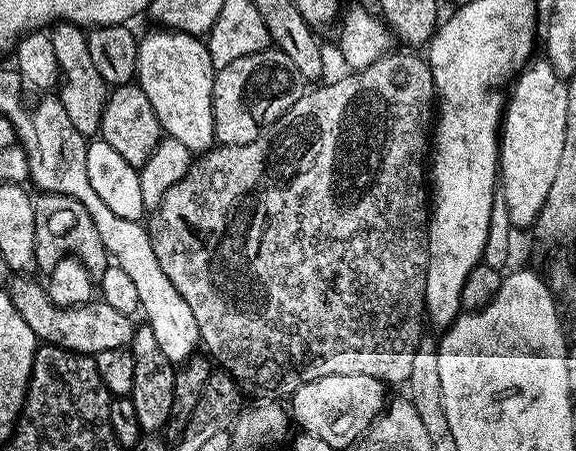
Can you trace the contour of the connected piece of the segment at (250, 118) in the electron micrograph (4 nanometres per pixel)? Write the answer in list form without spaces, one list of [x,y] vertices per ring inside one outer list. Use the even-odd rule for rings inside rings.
[[[275,47],[235,59],[213,74],[211,111],[215,121],[216,144],[242,145],[259,139],[262,133],[301,98],[303,78],[295,63]]]

